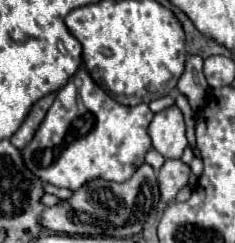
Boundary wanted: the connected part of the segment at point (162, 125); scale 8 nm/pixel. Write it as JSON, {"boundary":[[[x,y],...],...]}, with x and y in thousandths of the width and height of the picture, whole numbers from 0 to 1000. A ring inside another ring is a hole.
{"boundary":[[[753,436],[660,469],[634,510],[634,560],[651,609],[702,650],[770,650],[779,617],[804,601],[787,560],[787,494]]]}

